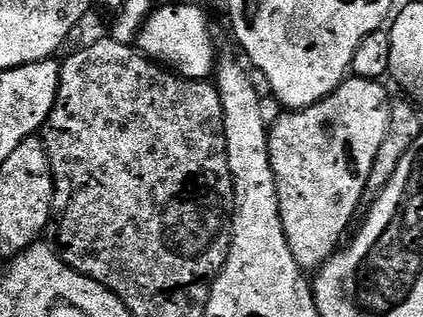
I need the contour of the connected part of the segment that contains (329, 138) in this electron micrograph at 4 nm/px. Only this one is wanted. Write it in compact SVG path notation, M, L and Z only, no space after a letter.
M347 77L326 98L303 110L283 113L283 118L269 127L270 159L284 236L288 236L288 248L292 248L292 256L296 256L296 264L303 271L317 272L335 254L351 229L354 213L362 206L362 194L376 160L376 152L380 152L380 144L384 144L388 132L392 97L382 85L381 81Z

